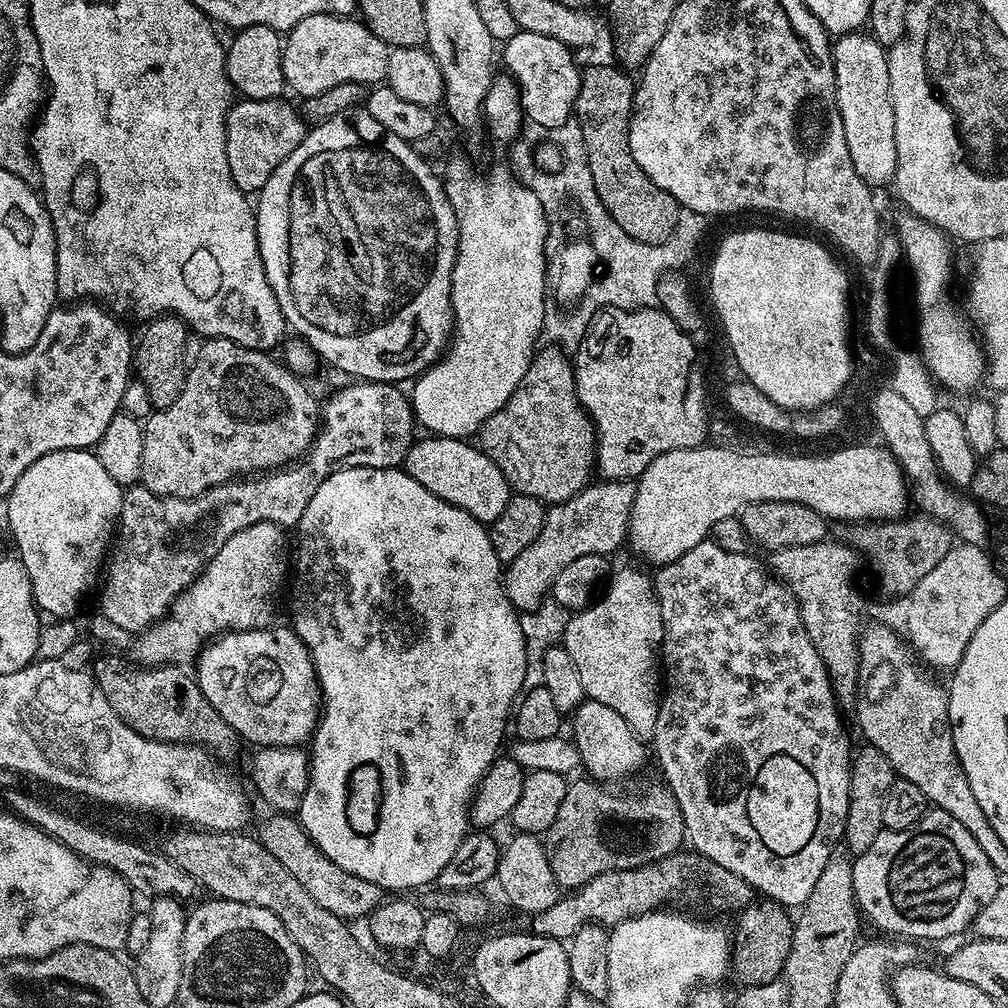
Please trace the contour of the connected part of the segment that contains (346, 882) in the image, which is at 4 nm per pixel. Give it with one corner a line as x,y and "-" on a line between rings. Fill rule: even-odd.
272,814
272,817
261,826
258,838
290,875
306,889
306,894
318,902
318,906
330,910
338,919
345,922
363,921
379,904
386,899
385,889
379,888
374,882
366,882
366,878
358,878
358,874
350,874
342,870
324,851
308,837
306,830
300,825
299,819
292,814

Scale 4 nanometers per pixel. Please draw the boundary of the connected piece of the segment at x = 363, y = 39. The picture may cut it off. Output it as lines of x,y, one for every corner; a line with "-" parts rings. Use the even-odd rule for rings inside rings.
327,14
302,18
302,22
283,37
282,47
284,83
300,98
317,96
322,94
322,90
330,90
330,86
338,86
342,82
376,86
386,77
388,45
356,18

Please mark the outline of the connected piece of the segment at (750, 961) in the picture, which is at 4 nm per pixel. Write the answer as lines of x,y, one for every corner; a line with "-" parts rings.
756,900
749,903
737,916
736,928
732,930
732,976
745,987
770,984
779,979
793,941
793,919
787,909
775,901

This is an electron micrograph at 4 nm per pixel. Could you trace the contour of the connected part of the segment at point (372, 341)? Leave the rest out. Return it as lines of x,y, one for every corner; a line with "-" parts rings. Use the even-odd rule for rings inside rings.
357,106
355,108
347,108
342,114
338,114
334,118
324,120
321,124
309,127
307,129
304,141
298,146
298,150
294,150
294,154
290,154
290,158
286,158
286,162
282,162
282,166
278,166
278,170
274,170
274,174
270,174
270,178
264,183
263,188
258,193
258,203
255,205
256,214
256,237
260,243
260,257
264,263
264,273
270,282
270,286
276,295
276,301
280,307
280,312
284,316
285,325
289,329
292,328
297,337
308,344
316,351
317,357
321,361
324,360
330,364
338,373
343,373
345,377
355,378
357,381
362,380
382,380
385,382
397,382
400,380
411,381
413,378
424,372
431,364
435,364
441,356
444,355
449,339
452,334
452,271
454,270
454,262
456,261
456,215
450,206
450,202
444,193
444,185
441,177
436,177
432,173
431,163
424,159
416,152
415,147
409,141
398,138
398,134
390,134
390,130
386,130
386,126
380,125
377,120
370,118
367,107

